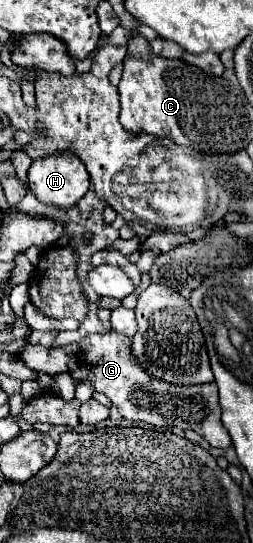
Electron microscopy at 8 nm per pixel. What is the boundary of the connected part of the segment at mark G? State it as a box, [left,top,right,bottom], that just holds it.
[16,331,232,451]

